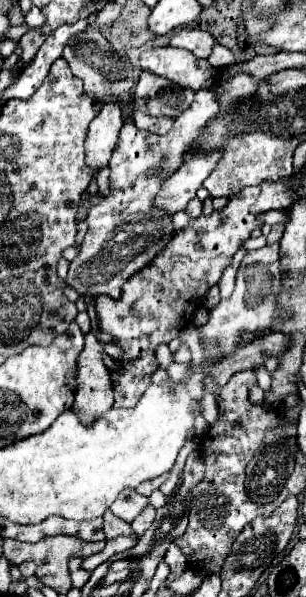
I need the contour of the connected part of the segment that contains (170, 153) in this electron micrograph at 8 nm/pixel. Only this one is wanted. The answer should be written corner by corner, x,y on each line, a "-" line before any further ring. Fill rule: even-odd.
201,90
195,94
193,104
179,118
175,118
173,128
165,136
139,130
133,122
125,122
119,134
119,146
115,148
115,154
109,162
111,192
89,210
89,230
81,244
79,256
71,262
67,274
67,284
75,288
81,296
107,294
111,298
119,298
125,280
131,278
143,266
147,266
157,254
161,254
161,250
173,238
175,230
171,224
171,216
165,216
161,210
155,210
155,194
159,192
161,182
165,182
183,164
185,148
197,138
199,130
217,112
219,96
213,90
-
163,160
167,162
165,170
159,176
145,176
147,168
155,168

